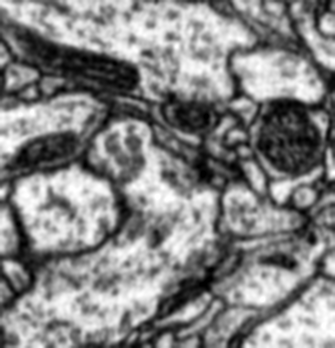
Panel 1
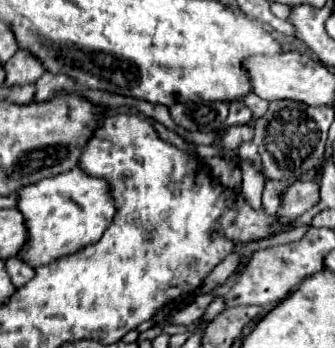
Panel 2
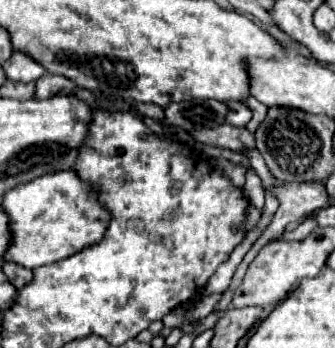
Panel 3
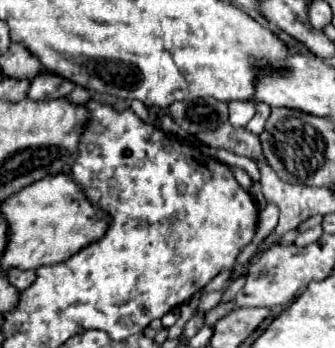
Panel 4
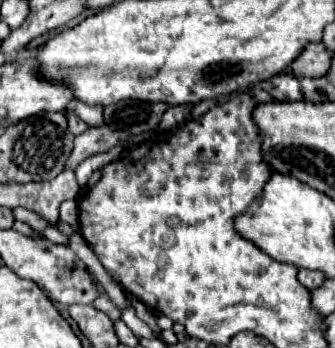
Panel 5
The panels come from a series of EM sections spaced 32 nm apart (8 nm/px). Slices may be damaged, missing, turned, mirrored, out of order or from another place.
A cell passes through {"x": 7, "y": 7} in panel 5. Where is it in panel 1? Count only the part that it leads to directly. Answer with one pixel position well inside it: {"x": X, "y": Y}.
{"x": 329, "y": 23}

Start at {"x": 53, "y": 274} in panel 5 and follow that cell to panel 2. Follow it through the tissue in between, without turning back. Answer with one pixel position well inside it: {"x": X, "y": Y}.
{"x": 275, "y": 270}

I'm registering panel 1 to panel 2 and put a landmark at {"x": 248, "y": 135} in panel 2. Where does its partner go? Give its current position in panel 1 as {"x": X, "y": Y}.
{"x": 244, "y": 141}

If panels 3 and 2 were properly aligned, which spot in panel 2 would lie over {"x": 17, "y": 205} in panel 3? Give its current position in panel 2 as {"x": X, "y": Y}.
{"x": 26, "y": 206}

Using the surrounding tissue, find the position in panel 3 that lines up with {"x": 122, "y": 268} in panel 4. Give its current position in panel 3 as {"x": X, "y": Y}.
{"x": 119, "y": 271}

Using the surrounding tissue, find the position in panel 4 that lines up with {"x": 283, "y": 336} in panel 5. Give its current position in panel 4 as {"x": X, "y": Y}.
{"x": 50, "y": 336}

